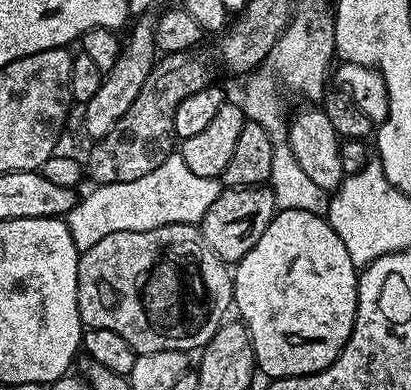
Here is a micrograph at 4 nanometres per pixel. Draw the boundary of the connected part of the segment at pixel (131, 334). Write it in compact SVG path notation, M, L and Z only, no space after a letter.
M172 223L159 229L111 233L111 237L103 237L103 241L91 245L91 249L80 252L77 260L77 304L82 324L86 328L115 329L115 333L119 333L119 337L123 337L123 341L127 341L127 345L131 345L131 349L138 355L161 353L161 345L165 343L161 339L155 339L155 335L149 331L137 303L135 283L141 271L155 257L157 249L161 245L177 241L195 241L201 251L203 277L209 283L213 299L217 301L217 309L219 313L228 316L233 307L233 277L230 268L207 245L201 235L200 226L192 223Z

